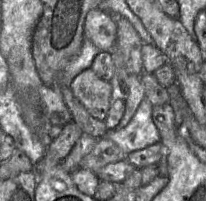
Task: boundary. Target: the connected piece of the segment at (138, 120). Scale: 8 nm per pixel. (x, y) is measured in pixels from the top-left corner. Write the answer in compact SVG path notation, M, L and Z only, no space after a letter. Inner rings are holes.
M145 97L128 125L120 130L108 130L104 137L117 144L126 156L160 142L160 133L153 121L153 107Z

